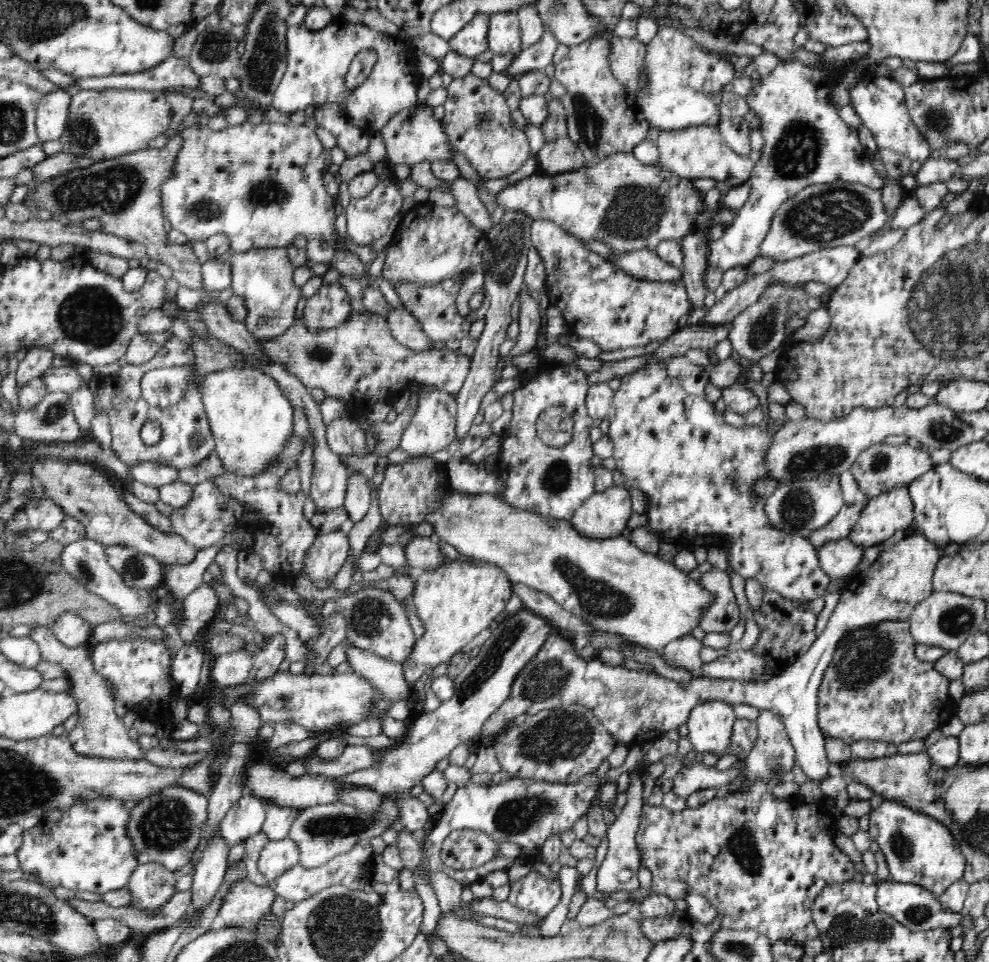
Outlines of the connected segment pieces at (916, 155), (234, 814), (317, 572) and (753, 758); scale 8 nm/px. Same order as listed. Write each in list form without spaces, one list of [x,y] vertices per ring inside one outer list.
[[[869,75],[861,78],[856,87],[850,91],[850,103],[862,119],[862,125],[870,129],[874,135],[878,147],[900,153],[911,161],[918,160],[923,163],[930,158],[932,149],[910,117],[903,88],[893,78]]]
[[[244,795],[233,804],[222,817],[219,831],[231,847],[236,843],[245,841],[262,831],[266,820],[267,805],[260,798]]]
[[[347,528],[317,535],[304,558],[304,575],[318,590],[333,585],[349,551]]]
[[[768,709],[761,710],[757,717],[758,740],[756,746],[752,748],[752,752],[748,754],[746,764],[746,778],[742,782],[742,788],[736,793],[743,793],[749,789],[752,783],[758,779],[766,781],[770,785],[780,782],[782,776],[791,770],[795,763],[795,750],[793,744],[790,742],[788,733],[784,728],[782,719],[778,718],[776,713]]]

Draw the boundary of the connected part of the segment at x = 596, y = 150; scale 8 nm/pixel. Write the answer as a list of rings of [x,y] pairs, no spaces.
[[[592,37],[579,45],[570,47],[565,58],[555,65],[556,70],[553,72],[553,77],[558,79],[567,91],[566,95],[561,98],[568,123],[567,135],[580,148],[585,157],[586,166],[590,167],[617,153],[633,153],[634,148],[646,139],[651,128],[643,111],[636,104],[636,98],[627,93],[622,84],[613,76],[608,54],[610,54],[608,39]]]

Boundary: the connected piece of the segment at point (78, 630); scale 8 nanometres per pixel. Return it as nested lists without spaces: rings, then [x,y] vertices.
[[[66,611],[60,614],[60,618],[51,626],[51,630],[66,647],[90,646],[92,643],[92,625],[76,612]]]

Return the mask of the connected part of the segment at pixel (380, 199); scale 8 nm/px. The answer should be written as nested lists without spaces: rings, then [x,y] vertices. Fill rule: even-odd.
[[[379,181],[365,198],[345,199],[347,233],[354,244],[371,244],[382,238],[403,205],[399,183]]]

